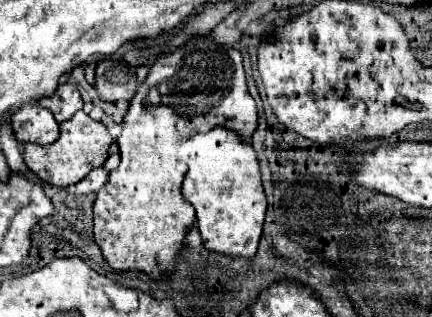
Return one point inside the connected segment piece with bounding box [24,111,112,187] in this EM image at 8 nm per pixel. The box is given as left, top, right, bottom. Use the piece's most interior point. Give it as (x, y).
(83, 144)

